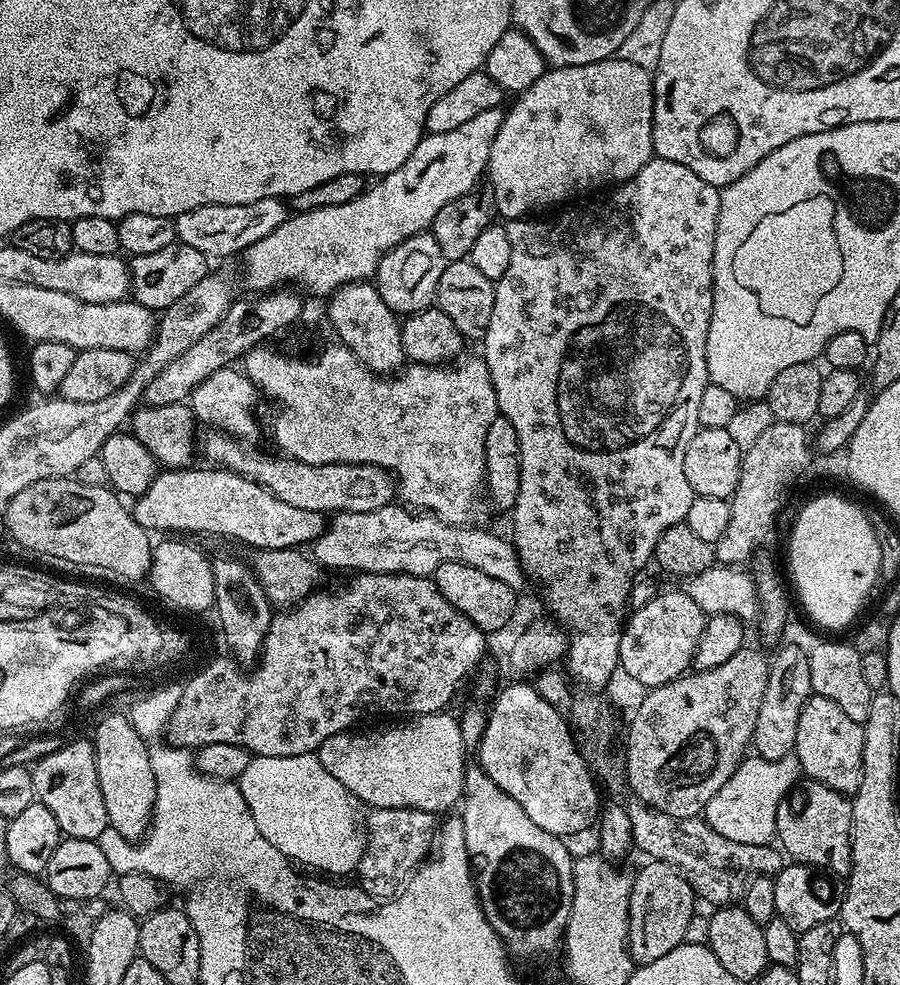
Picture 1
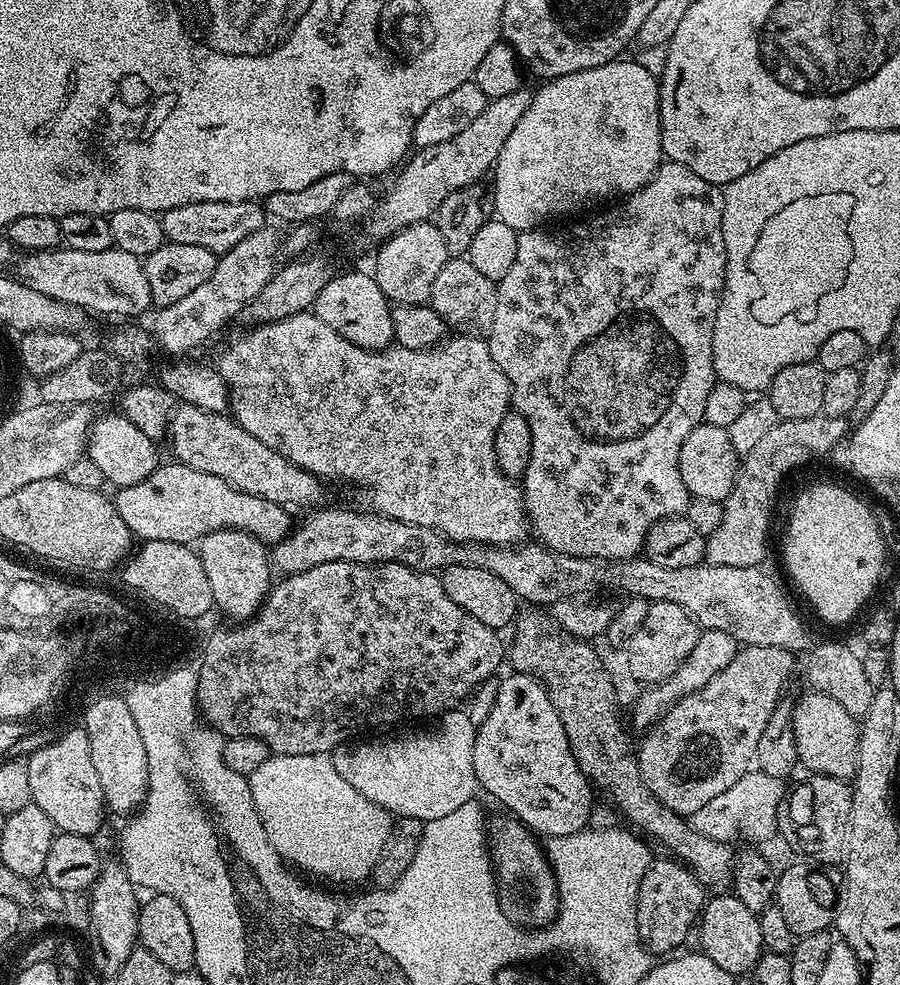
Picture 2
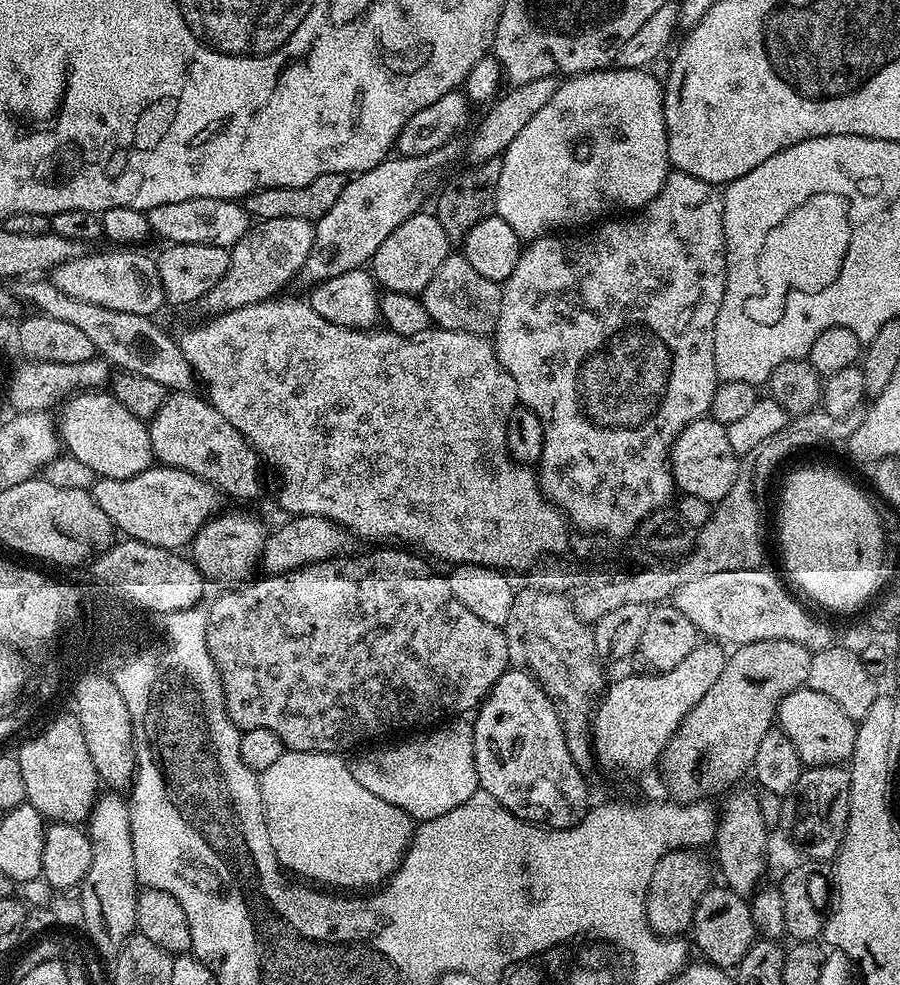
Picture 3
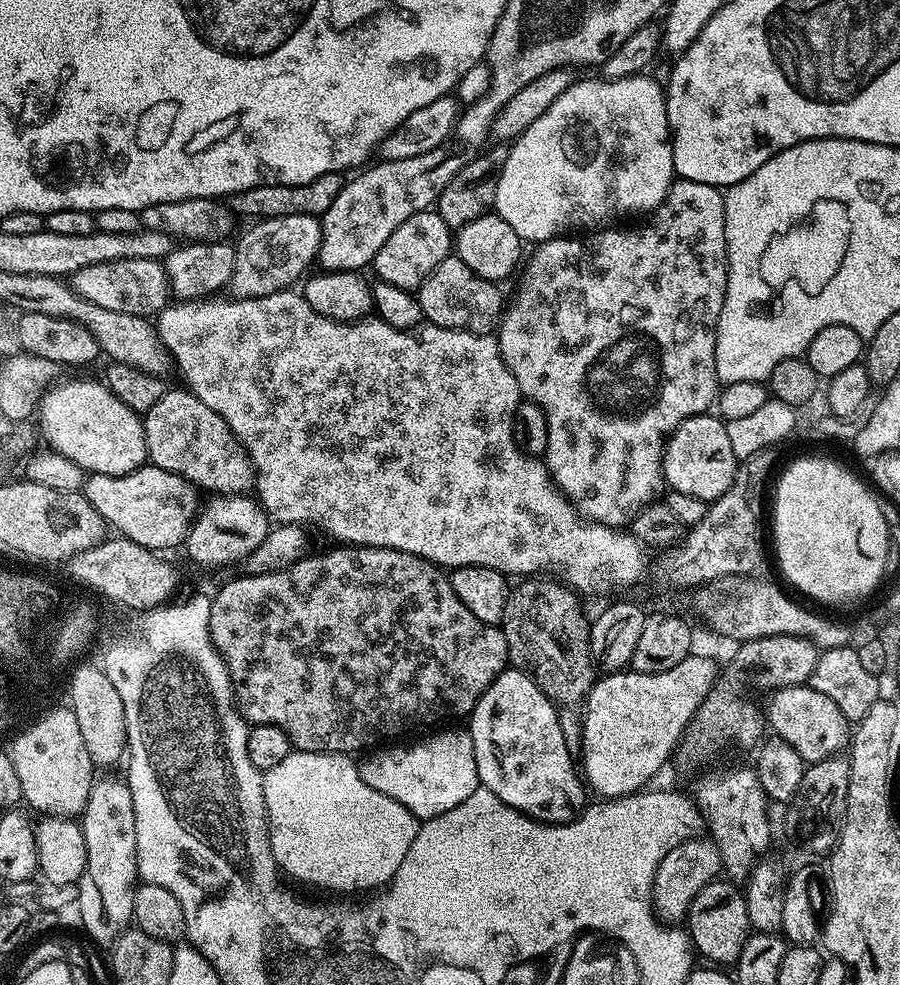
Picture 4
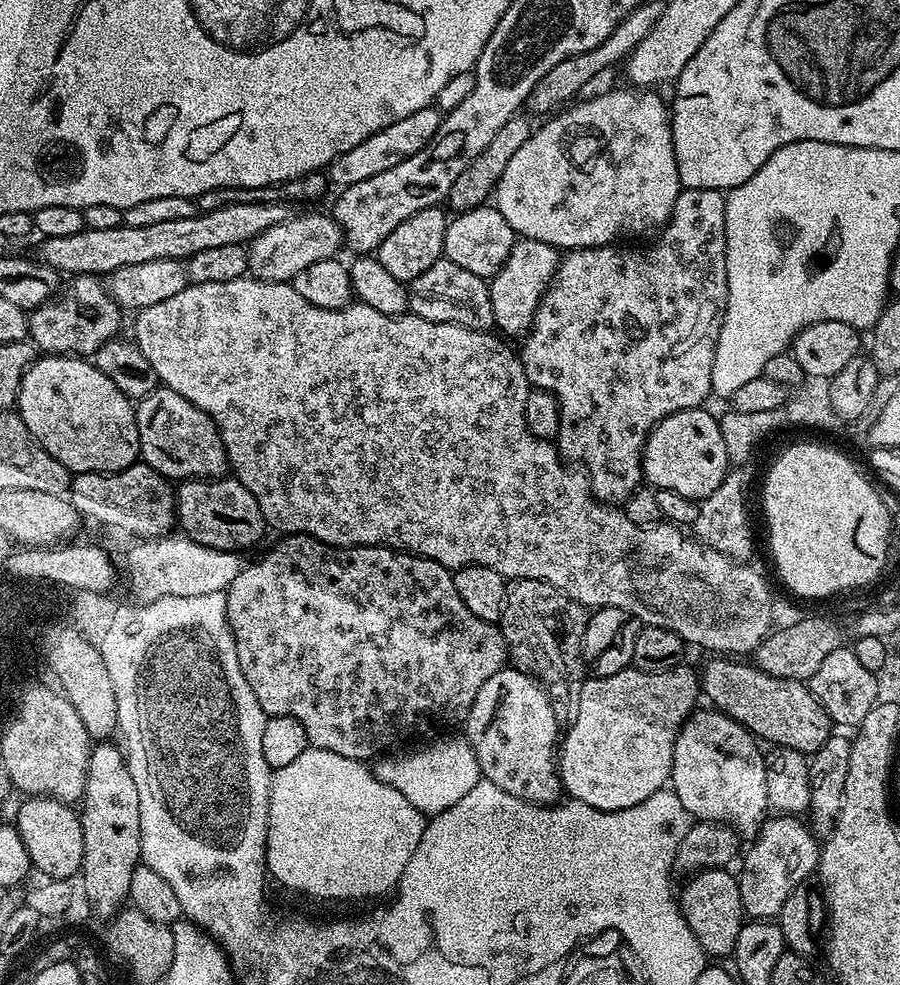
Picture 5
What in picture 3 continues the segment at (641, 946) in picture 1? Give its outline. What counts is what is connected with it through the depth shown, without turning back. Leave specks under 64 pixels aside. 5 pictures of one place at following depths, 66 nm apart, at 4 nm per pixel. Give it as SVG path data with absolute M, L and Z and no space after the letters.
M688 850L667 852L658 862L658 866L654 866L654 874L650 878L648 887L648 896L644 899L644 909L650 926L658 936L683 937L691 929L694 910L698 906L702 894L707 892L713 883L713 865L711 868L706 861L699 860L690 853L691 851Z

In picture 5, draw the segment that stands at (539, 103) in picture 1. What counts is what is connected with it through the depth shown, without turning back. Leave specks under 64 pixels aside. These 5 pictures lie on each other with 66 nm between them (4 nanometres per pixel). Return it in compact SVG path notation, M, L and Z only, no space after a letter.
M627 87L581 99L557 111L506 162L494 193L494 206L517 237L546 242L560 250L603 248L615 245L623 236L655 233L667 224L682 191L670 112L656 91Z

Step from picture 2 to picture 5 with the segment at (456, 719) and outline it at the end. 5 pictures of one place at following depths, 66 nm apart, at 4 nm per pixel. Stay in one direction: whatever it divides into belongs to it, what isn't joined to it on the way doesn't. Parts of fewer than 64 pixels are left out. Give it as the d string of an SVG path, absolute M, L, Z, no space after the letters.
M462 736L438 740L410 754L386 757L381 757L377 765L375 763L376 777L398 790L416 809L428 816L436 815L464 798L482 778L477 756Z

